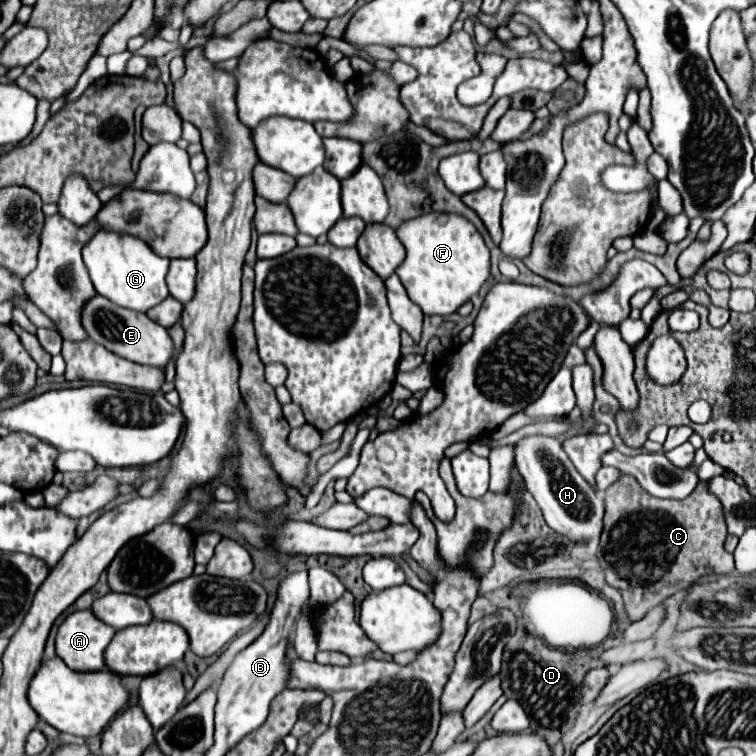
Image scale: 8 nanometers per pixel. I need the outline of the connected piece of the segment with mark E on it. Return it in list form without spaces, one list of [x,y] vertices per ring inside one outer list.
[[[95,295],[93,299],[89,299],[89,303],[83,305],[83,311],[81,311],[81,323],[83,323],[83,329],[87,331],[87,335],[95,343],[101,343],[109,351],[113,351],[129,361],[135,361],[141,365],[165,367],[173,355],[173,343],[171,343],[171,337],[165,327],[151,321],[145,313],[137,313],[137,311],[111,303],[107,297]]]

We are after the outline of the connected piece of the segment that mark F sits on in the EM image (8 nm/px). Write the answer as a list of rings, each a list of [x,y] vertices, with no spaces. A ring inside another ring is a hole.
[[[435,211],[419,215],[401,223],[401,227],[395,229],[395,235],[407,251],[405,263],[397,269],[397,275],[407,295],[423,309],[425,315],[455,313],[489,277],[489,249],[473,223],[461,215]]]

